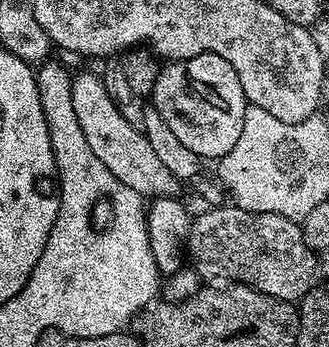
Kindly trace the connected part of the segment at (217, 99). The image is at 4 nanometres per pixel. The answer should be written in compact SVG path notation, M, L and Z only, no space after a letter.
M200 54L162 65L154 80L151 104L175 137L203 160L220 160L235 148L239 132L243 132L247 105L243 84L239 84L235 68L223 56Z

